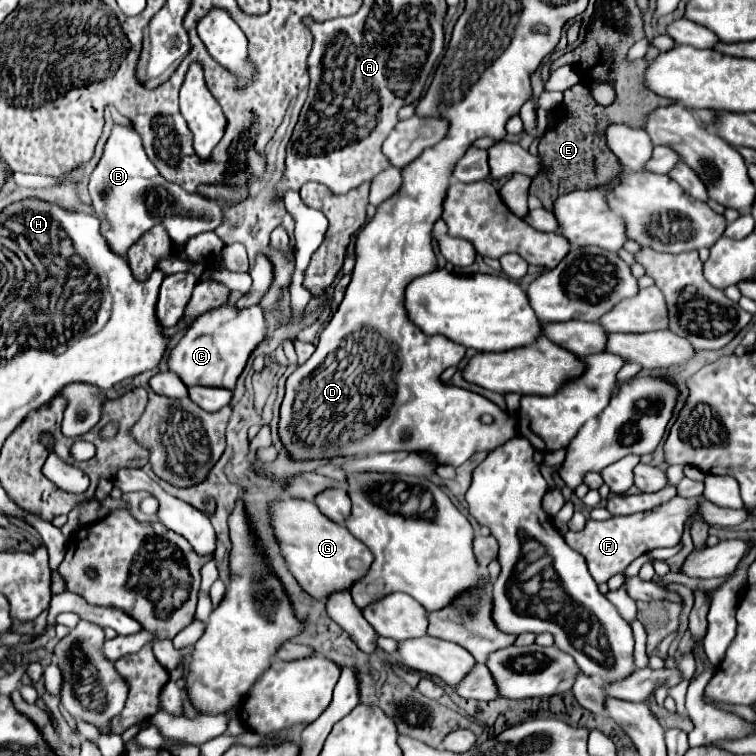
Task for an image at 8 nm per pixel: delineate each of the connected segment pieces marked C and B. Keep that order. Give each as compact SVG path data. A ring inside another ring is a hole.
M259 304L249 306L247 310L237 310L235 306L219 306L201 314L181 342L173 348L169 356L169 370L181 376L187 386L219 386L235 388L237 378L247 366L253 350L265 340L267 322ZM257 332L257 334L241 334Z
M119 122L113 124L103 156L91 174L89 194L95 214L101 216L101 236L111 252L121 258L125 258L127 250L155 224L165 226L171 240L185 246L189 238L215 230L223 222L223 214L215 202L199 194L187 194L177 184L167 182L147 158L135 128Z

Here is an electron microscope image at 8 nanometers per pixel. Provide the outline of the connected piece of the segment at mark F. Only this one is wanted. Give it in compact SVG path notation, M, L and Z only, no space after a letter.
M675 496L667 504L661 504L659 508L647 510L647 512L637 512L629 516L613 516L605 522L595 522L587 520L587 526L581 532L567 532L565 540L567 544L577 550L589 566L589 572L597 584L607 582L611 576L623 572L637 556L651 552L655 548L665 548L665 546L675 546L681 536L687 520L699 516L699 504L705 500L705 496L695 496L695 498L681 498Z

